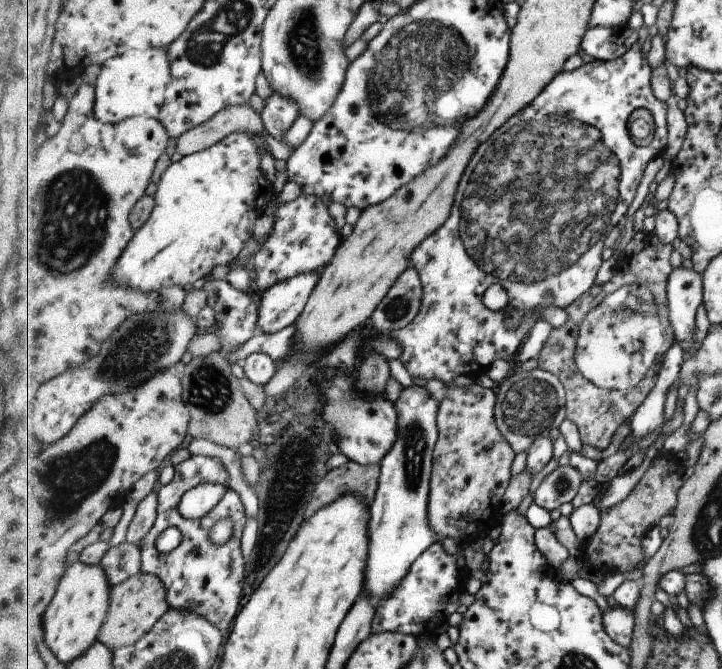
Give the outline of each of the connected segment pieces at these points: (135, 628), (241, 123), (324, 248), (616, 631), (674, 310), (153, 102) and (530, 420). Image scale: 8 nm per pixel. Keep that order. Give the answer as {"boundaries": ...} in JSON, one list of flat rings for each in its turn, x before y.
{"boundaries":[[[139,573,118,585,112,585,112,604,101,627,99,640,114,652,139,642,171,608,165,583,151,573]],[[249,103,223,109,215,117,196,126,177,139,178,152,183,155,205,150,233,133,256,134,267,147,262,136,265,131,262,116]],[[301,195,291,202,279,202,276,207,272,230,253,257,256,272,253,292,257,295,264,293,277,283,292,279,300,274,319,273,321,276,321,272,327,268,333,257,336,256,341,243,345,240,337,231,335,220,329,214,328,202,324,201,323,198]],[[609,601,609,608,604,612,604,625,609,636,617,644,624,647,632,645,636,627,636,614,634,611]],[[676,267,668,278,668,305,674,336,685,350,693,346,695,318,704,304,704,282,694,268]],[[169,47,150,48,149,50,131,49,116,56,101,66,96,80,96,101,94,113,101,122,120,123,127,119,157,119,166,101,166,90,172,81,172,58]],[[539,366,530,371,513,369,502,381,495,410,497,426,517,454,527,452,539,437,548,437,563,424,567,416,566,388,558,376]]]}

